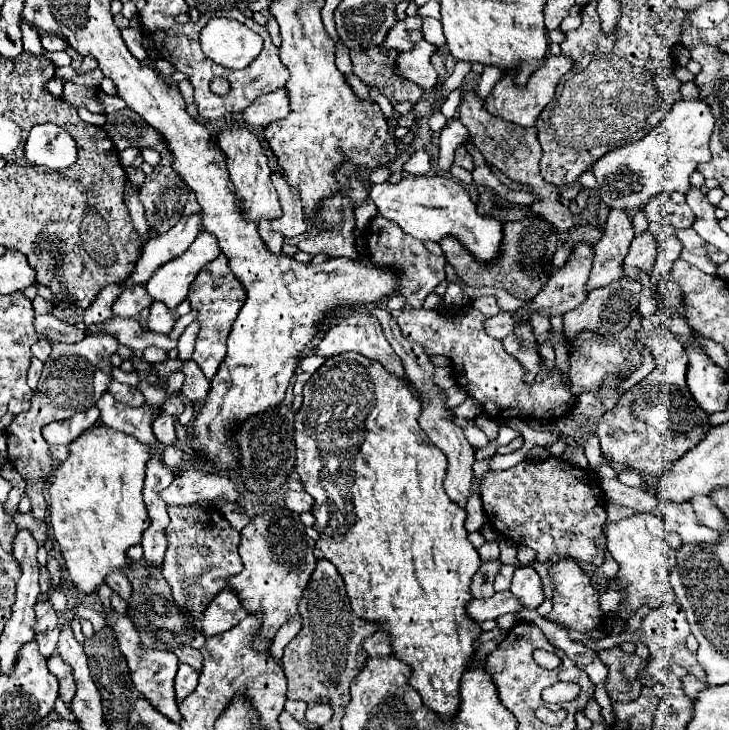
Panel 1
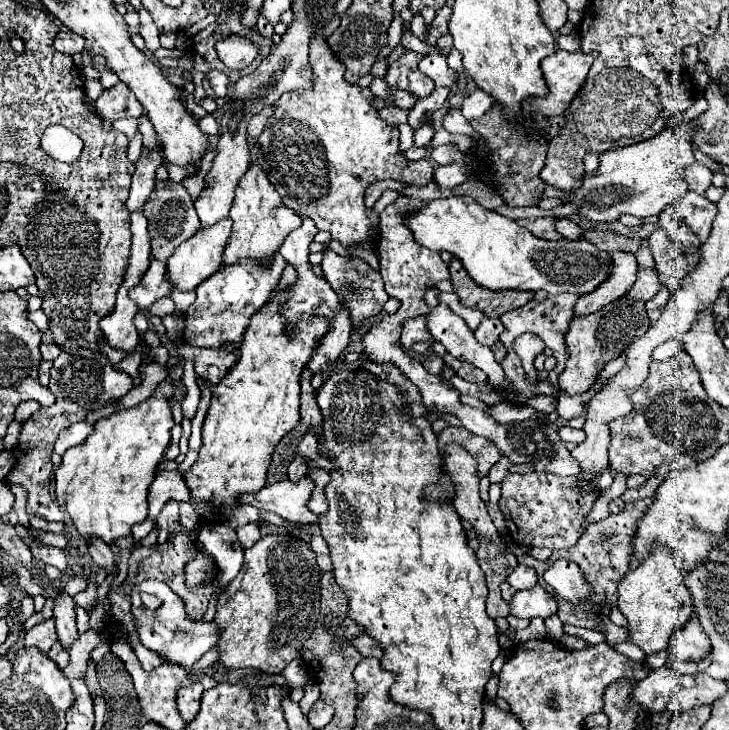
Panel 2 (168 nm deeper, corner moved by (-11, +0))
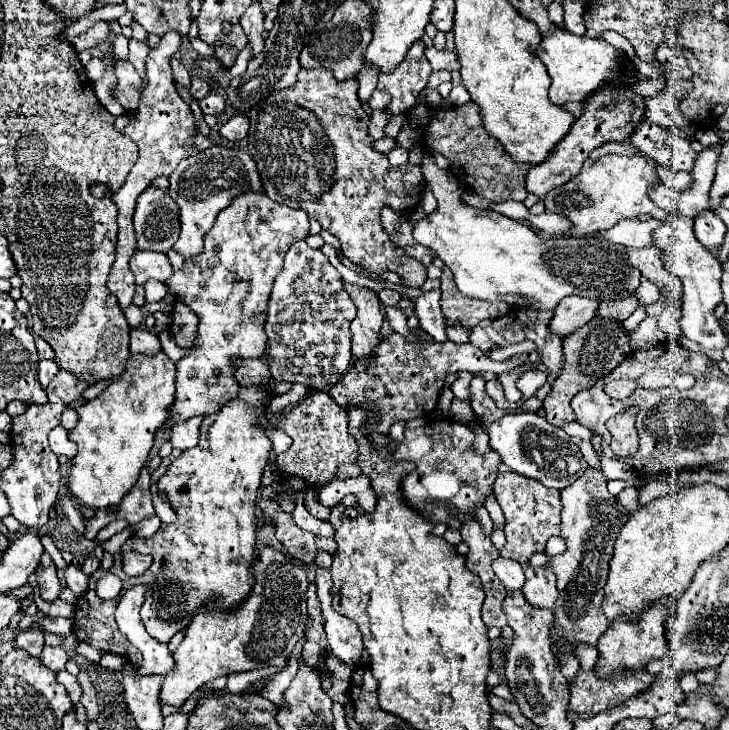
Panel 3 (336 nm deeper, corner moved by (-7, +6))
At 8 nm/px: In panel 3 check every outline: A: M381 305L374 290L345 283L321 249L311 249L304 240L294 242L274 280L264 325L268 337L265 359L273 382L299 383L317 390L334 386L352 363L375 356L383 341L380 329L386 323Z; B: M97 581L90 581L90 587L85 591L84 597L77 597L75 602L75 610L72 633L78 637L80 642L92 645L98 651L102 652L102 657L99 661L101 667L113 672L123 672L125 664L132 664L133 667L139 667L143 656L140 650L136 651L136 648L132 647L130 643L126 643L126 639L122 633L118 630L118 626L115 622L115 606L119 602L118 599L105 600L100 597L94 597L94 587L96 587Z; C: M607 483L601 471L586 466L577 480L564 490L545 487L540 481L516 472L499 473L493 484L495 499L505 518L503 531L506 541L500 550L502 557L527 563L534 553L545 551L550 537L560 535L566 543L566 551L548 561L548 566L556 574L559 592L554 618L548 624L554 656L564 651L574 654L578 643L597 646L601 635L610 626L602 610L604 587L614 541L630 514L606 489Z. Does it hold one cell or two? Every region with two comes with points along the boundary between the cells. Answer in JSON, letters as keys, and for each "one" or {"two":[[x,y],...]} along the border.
{"A":{"two":[[345,283],[345,291],[356,310],[355,317],[349,325],[352,362]]},"B":{"two":[[102,653],[114,652],[121,654],[129,663]]},"C":{"two":[[561,490],[559,492],[561,502],[559,534]]}}

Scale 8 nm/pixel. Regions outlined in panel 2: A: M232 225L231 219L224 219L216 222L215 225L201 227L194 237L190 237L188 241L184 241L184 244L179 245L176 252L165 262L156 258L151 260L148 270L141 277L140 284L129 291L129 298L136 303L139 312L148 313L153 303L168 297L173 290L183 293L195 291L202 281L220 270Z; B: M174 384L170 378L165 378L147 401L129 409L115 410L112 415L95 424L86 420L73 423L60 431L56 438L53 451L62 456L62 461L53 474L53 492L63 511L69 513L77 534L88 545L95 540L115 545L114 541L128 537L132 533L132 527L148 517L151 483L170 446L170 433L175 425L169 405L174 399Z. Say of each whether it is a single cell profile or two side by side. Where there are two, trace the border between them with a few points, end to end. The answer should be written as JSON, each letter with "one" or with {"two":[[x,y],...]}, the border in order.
{"A":{"two":[[165,261],[164,276],[172,290]]},"B":{"two":[[95,424],[92,432],[82,442],[66,449],[60,455]]}}

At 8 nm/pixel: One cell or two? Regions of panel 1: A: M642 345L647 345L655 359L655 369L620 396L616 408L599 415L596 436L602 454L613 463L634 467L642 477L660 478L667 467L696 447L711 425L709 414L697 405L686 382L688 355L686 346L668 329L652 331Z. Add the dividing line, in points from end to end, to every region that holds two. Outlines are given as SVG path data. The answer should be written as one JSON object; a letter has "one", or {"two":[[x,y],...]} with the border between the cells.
{"A":"one"}

